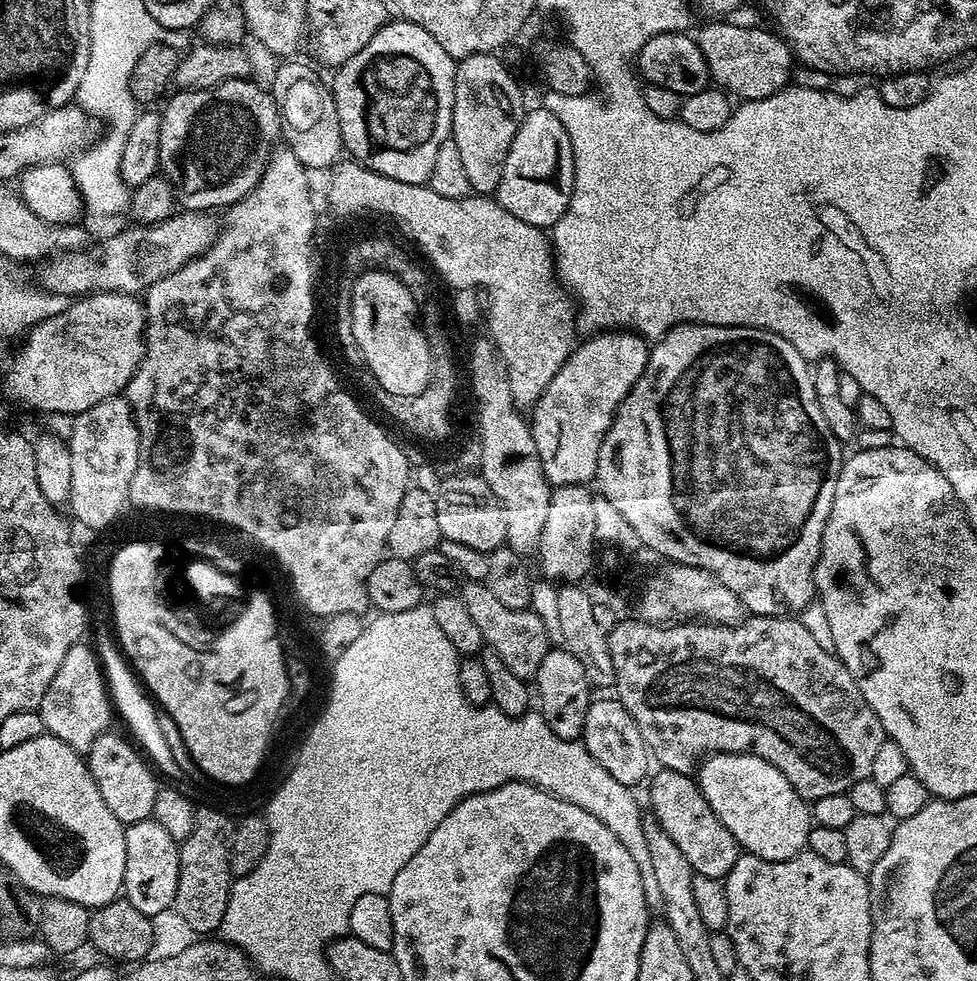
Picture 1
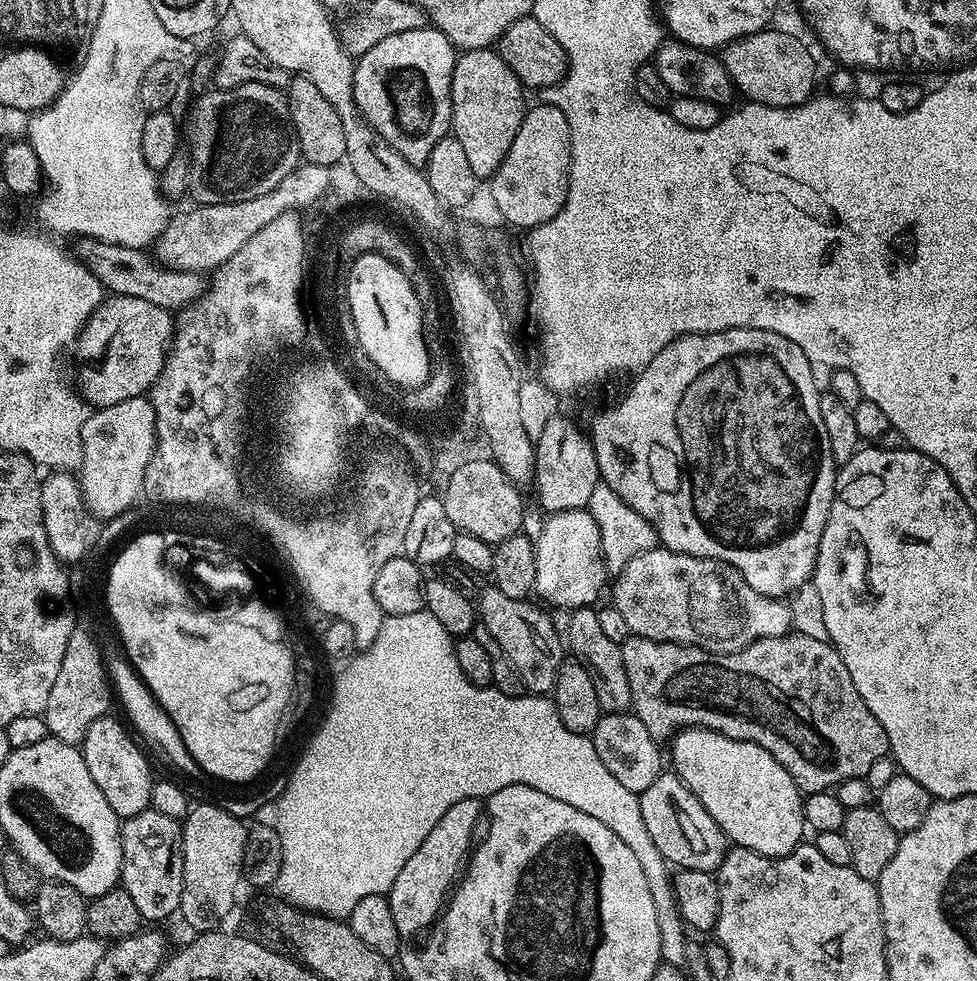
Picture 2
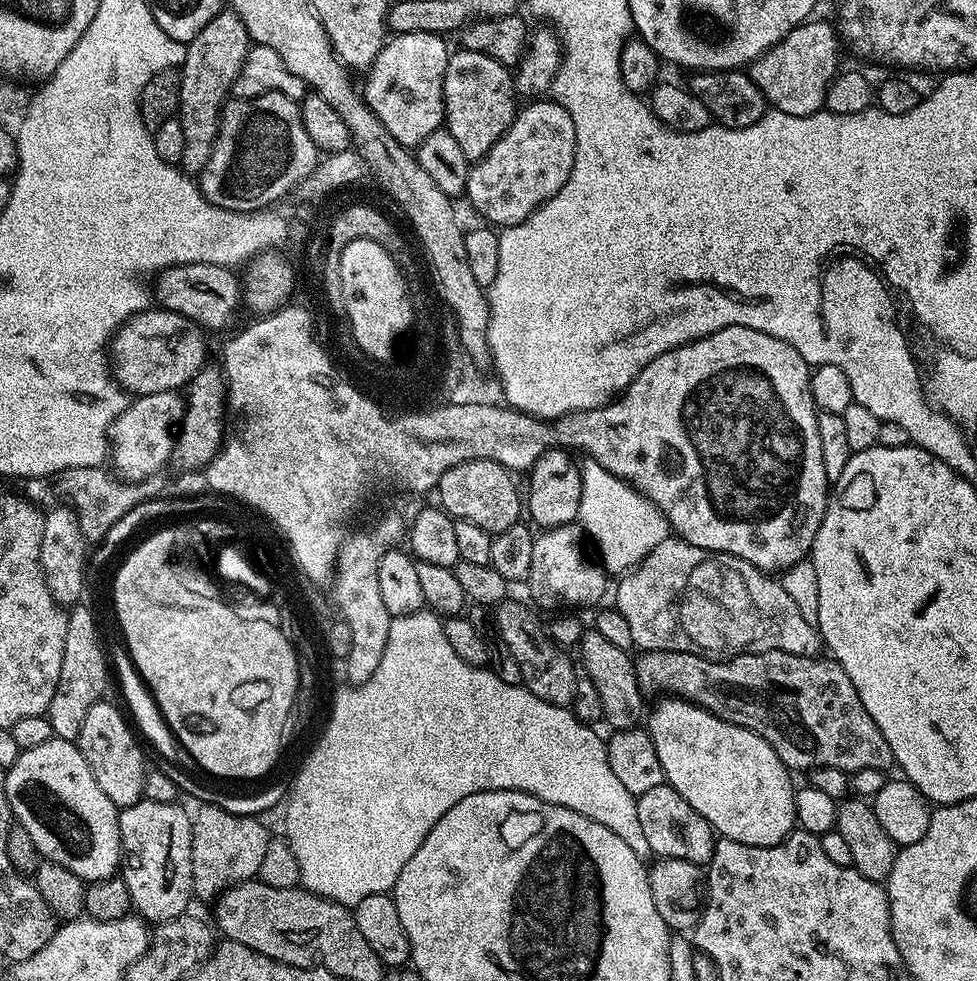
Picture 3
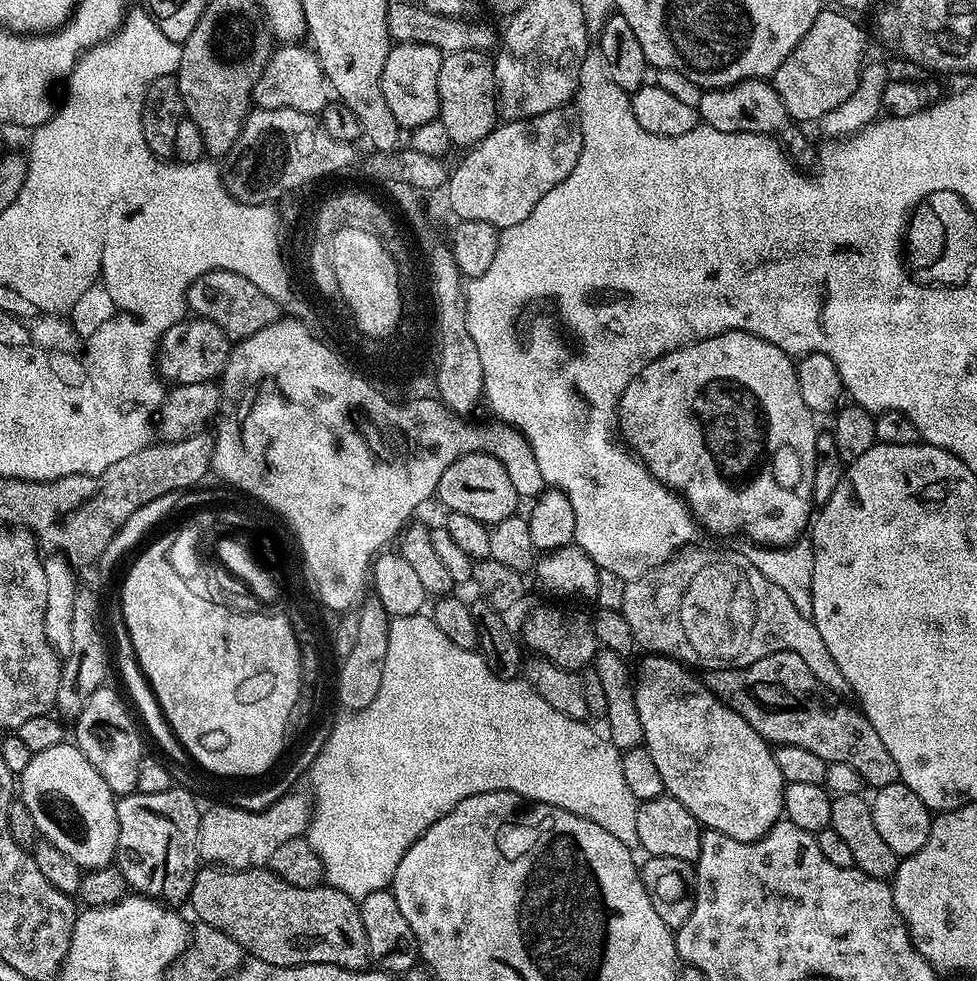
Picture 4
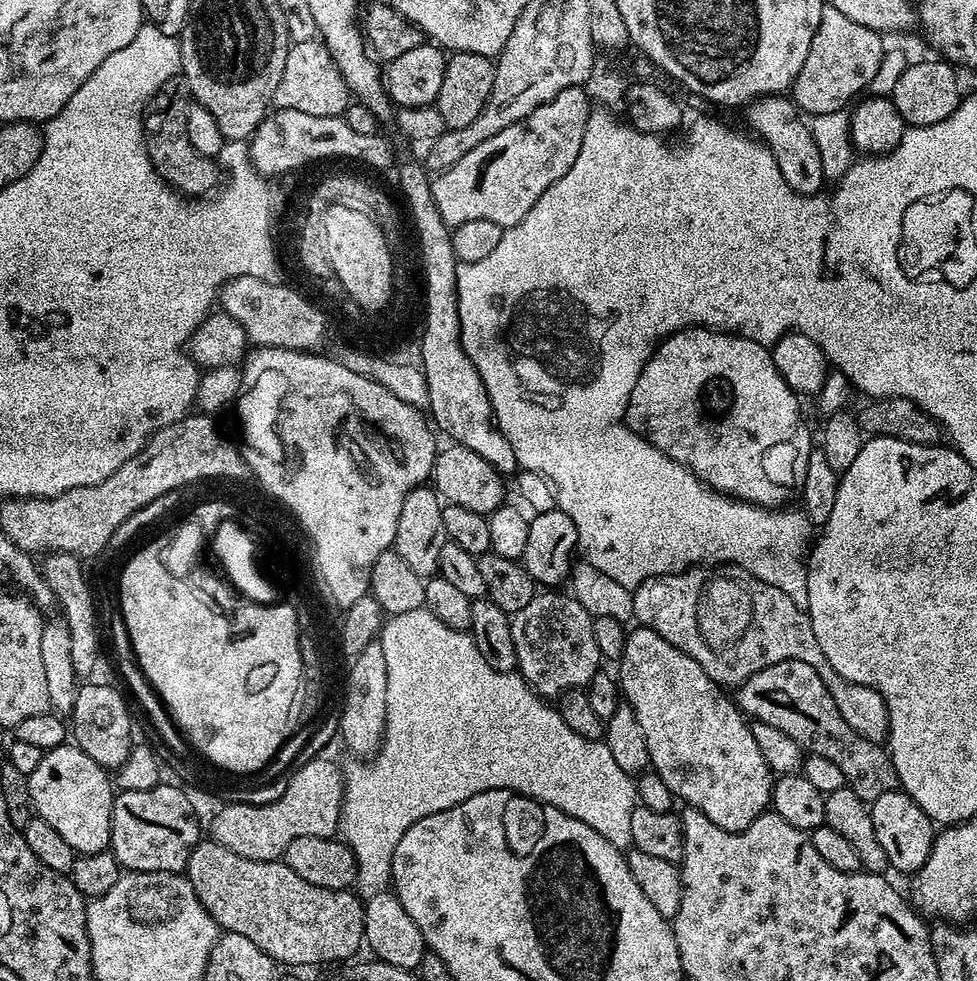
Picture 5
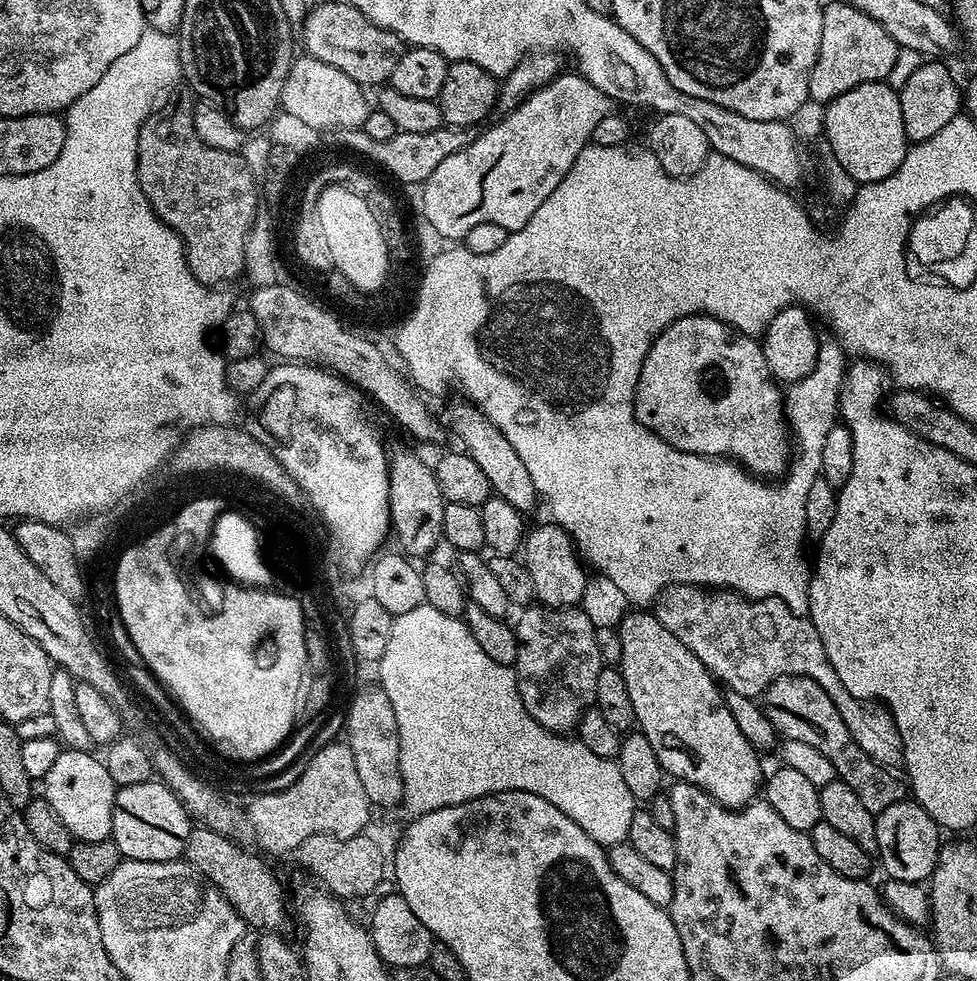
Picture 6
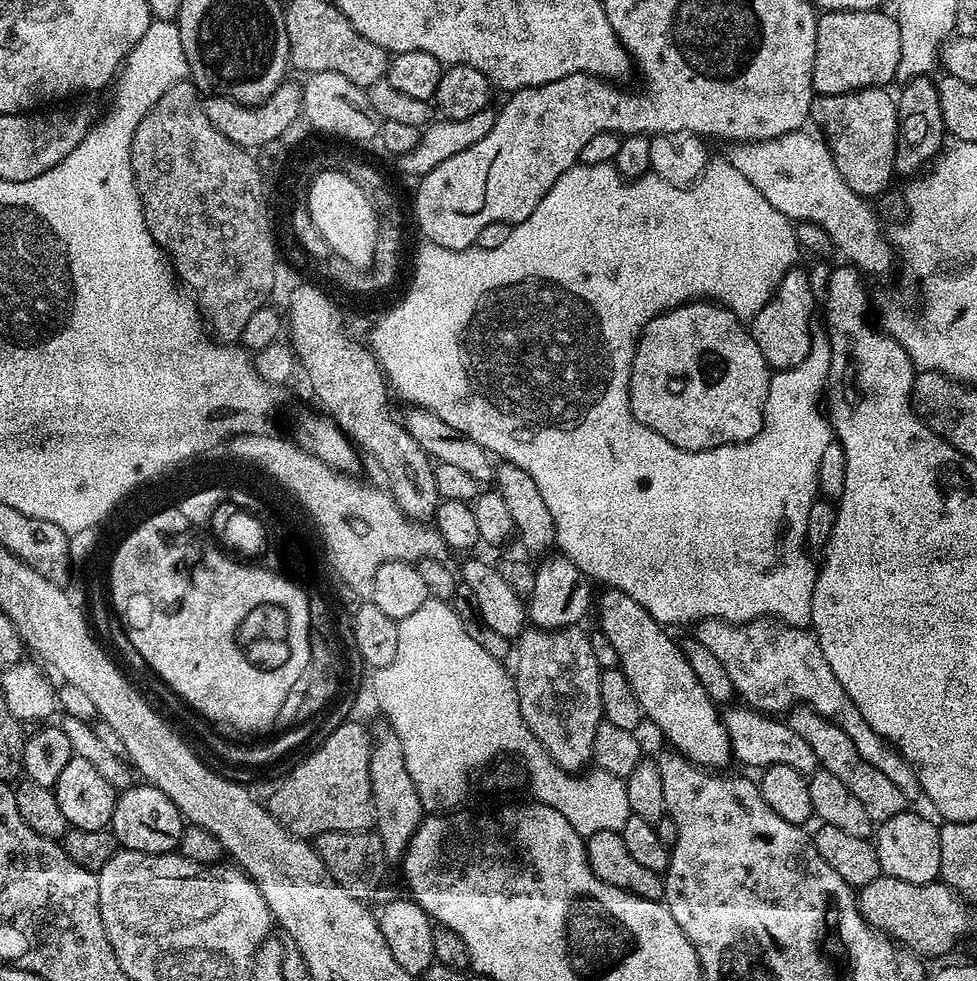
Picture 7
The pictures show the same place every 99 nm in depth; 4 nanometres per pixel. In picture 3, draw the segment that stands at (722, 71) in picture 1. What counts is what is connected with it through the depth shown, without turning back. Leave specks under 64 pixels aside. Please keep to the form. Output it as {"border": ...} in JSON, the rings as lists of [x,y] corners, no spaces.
{"border":[[[809,19],[790,30],[785,40],[747,65],[748,77],[762,90],[765,101],[777,112],[809,116],[825,107],[827,90],[841,67],[842,40],[833,25],[831,28],[826,21],[816,19]]]}

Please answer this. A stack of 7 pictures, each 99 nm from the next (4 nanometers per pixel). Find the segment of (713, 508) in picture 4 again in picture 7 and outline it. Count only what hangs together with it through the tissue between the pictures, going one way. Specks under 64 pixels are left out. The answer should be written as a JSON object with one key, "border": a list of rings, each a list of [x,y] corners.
{"border":[[[693,300],[690,304],[680,304],[676,308],[660,312],[642,330],[630,370],[630,386],[628,387],[630,410],[634,414],[634,418],[638,418],[638,422],[650,426],[650,430],[654,430],[654,434],[662,434],[662,438],[666,438],[666,442],[687,452],[705,452],[707,448],[717,448],[723,444],[740,444],[744,440],[754,438],[754,434],[758,434],[762,430],[769,377],[768,363],[766,358],[762,358],[762,350],[758,350],[758,342],[754,342],[749,325],[722,304],[706,300]]]}

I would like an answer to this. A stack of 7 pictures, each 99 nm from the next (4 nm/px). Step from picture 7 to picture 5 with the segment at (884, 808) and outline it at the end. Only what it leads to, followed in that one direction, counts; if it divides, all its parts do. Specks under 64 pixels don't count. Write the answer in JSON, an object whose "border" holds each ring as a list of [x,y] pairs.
{"border":[[[783,660],[774,666],[766,666],[766,670],[758,670],[758,674],[746,678],[746,682],[739,685],[735,692],[735,703],[745,717],[758,722],[766,722],[766,726],[774,726],[776,729],[782,730],[782,734],[794,738],[794,742],[803,746],[805,753],[830,758],[830,762],[835,762],[842,770],[847,788],[854,790],[854,794],[858,794],[858,798],[871,802],[882,798],[882,794],[897,791],[900,779],[894,770],[894,762],[887,747],[884,744],[875,744],[872,740],[862,738],[862,734],[858,734],[858,730],[854,730],[850,726],[850,722],[846,722],[846,718],[842,718],[838,706],[834,706],[834,698],[830,698],[830,690],[826,690],[826,686],[822,682],[822,678],[818,678],[814,666],[806,666],[806,662],[797,660]]]}

